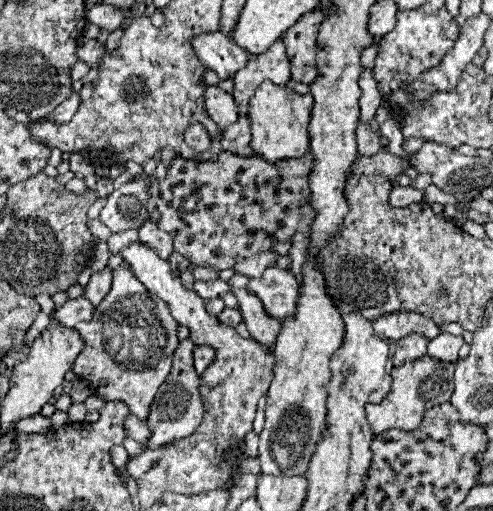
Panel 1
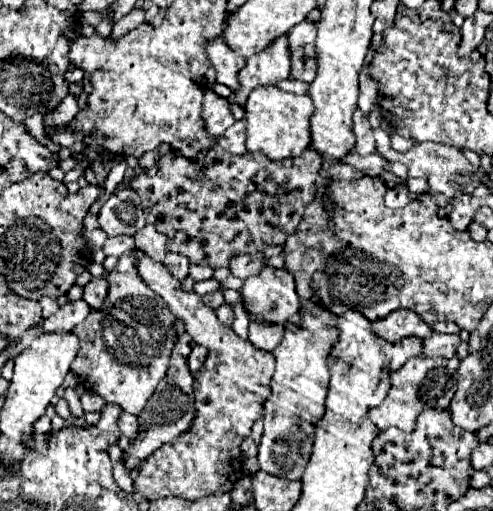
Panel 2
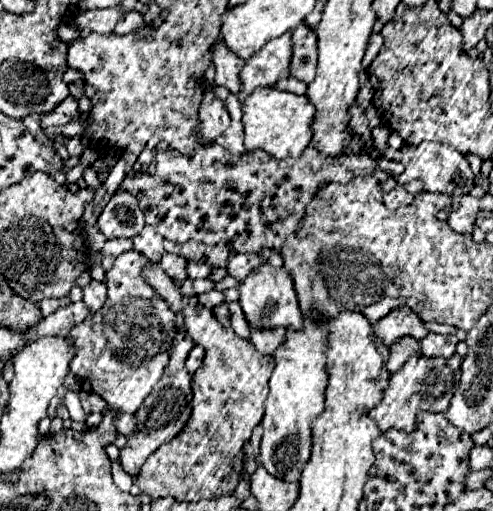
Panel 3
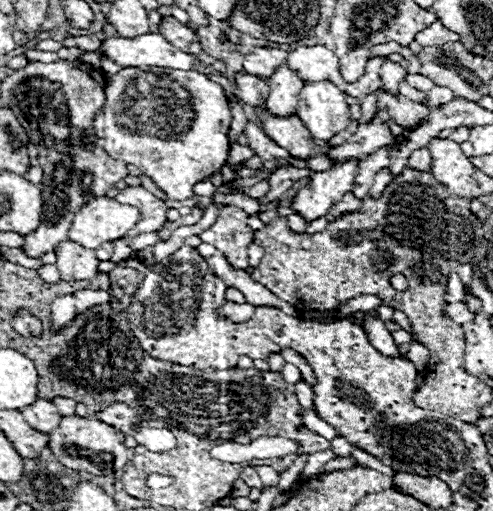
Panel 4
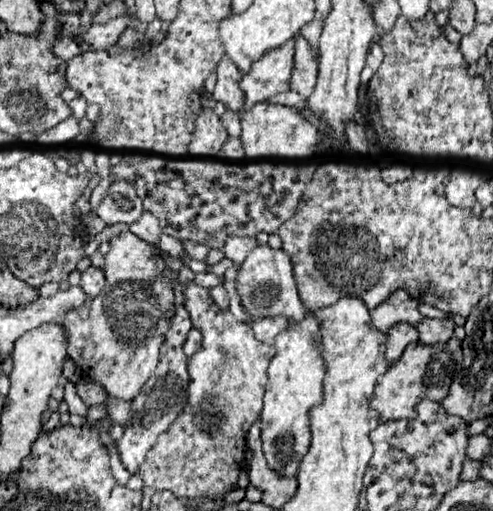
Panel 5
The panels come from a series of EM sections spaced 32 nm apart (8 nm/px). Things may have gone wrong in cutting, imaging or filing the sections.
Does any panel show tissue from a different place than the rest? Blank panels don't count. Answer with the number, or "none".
4

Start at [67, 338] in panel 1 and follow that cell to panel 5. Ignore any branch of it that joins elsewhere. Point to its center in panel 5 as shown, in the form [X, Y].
[39, 358]

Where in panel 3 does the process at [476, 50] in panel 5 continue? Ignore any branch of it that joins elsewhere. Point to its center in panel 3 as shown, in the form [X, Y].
[474, 29]

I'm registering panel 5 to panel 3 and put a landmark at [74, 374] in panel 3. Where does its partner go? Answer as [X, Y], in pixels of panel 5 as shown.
[73, 361]

